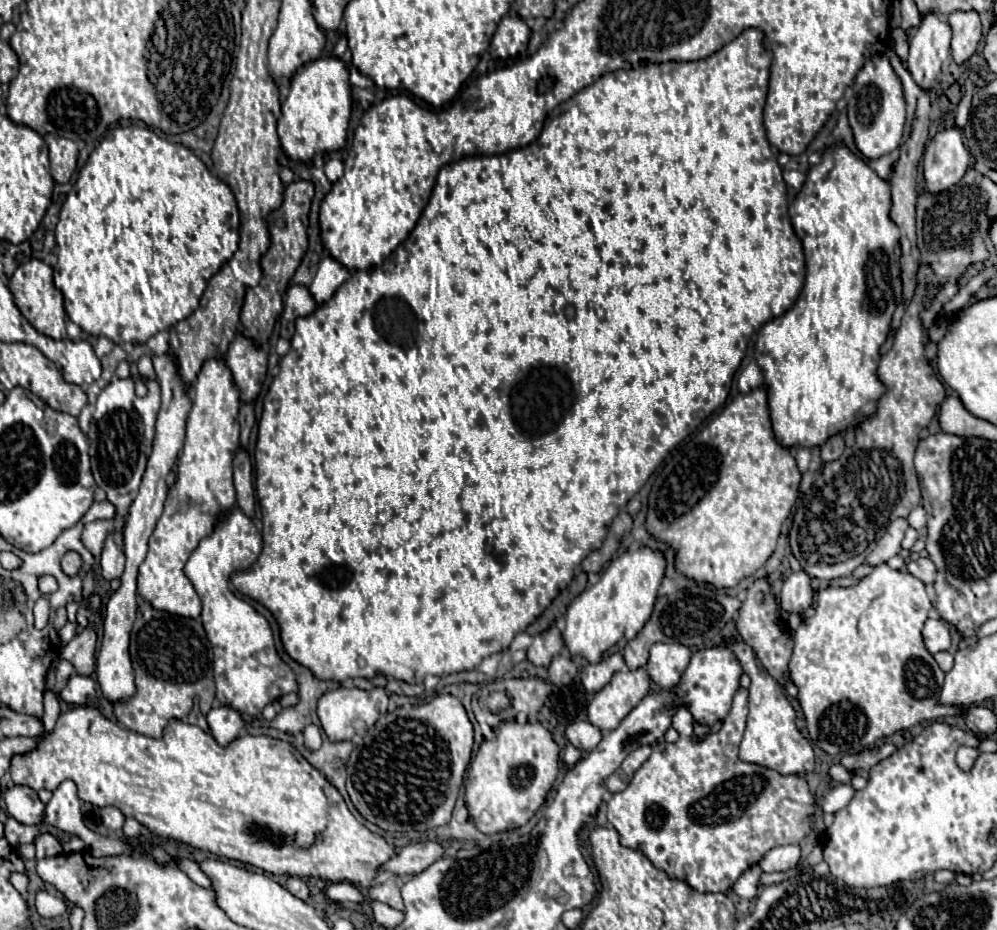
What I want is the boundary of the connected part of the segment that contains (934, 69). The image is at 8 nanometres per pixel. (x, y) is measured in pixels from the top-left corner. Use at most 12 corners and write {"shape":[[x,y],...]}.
{"shape":[[927,14],[909,40],[907,70],[923,90],[939,86],[951,30]]}

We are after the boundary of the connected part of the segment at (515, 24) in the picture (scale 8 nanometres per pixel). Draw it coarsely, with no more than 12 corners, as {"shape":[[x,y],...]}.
{"shape":[[507,14],[491,40],[493,58],[527,50],[531,30],[521,16]]}

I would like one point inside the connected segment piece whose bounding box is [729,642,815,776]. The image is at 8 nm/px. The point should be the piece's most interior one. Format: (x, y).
(771, 739)

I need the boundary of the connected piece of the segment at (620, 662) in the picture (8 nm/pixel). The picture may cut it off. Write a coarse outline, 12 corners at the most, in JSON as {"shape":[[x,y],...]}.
{"shape":[[619,652],[581,670],[585,690],[601,690],[609,678],[625,670]]}

